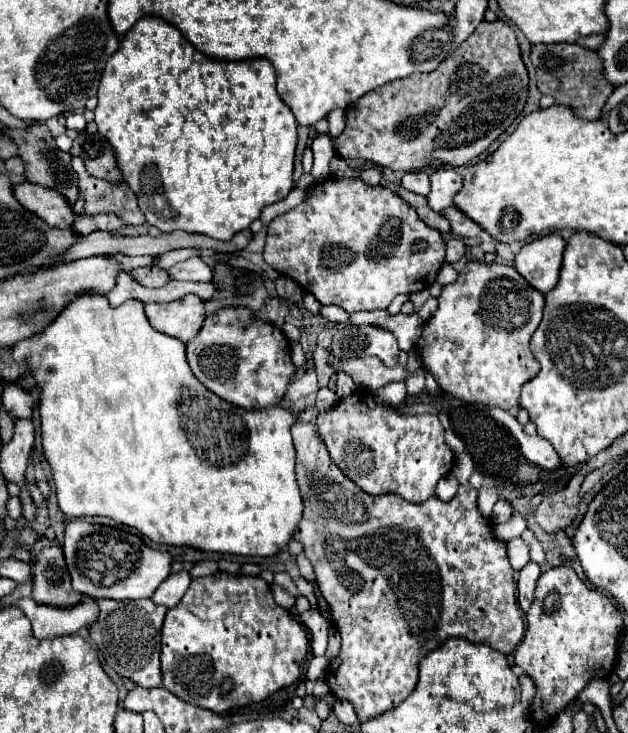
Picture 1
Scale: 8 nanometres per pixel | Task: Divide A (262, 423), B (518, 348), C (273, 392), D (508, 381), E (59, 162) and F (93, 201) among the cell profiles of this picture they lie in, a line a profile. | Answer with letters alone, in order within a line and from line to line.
A
B D
C
E
F

